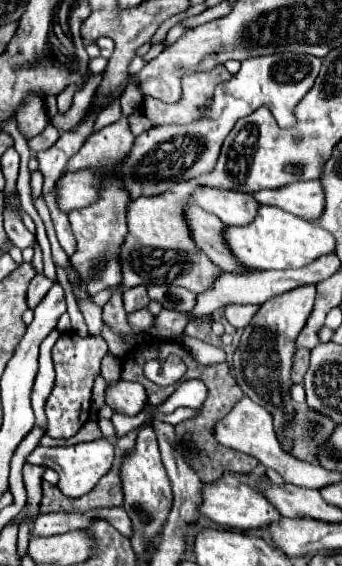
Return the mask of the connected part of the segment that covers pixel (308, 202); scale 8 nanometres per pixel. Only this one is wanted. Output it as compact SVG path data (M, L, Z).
M298 180L276 190L252 192L252 196L260 204L278 206L306 220L318 220L324 210L324 192L318 180Z

